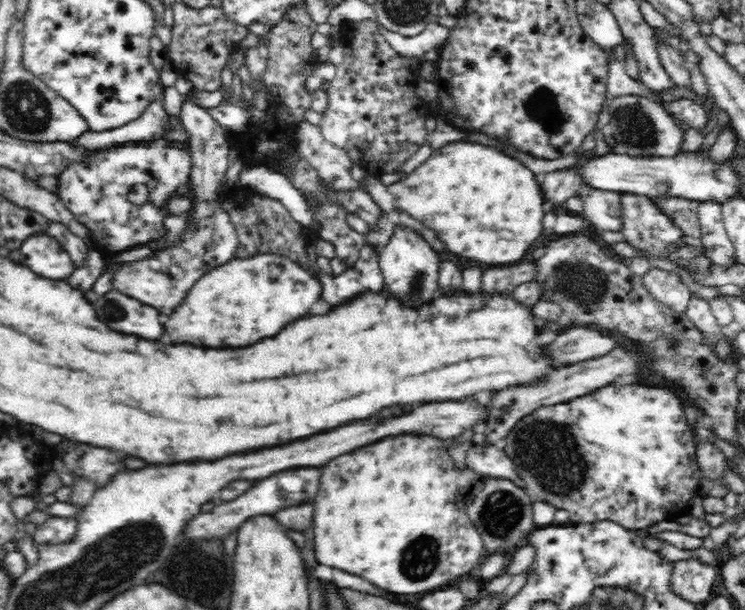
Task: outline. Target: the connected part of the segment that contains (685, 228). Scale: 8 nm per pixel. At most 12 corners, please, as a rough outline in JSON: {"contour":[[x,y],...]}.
{"contour":[[678,196],[651,202],[681,230],[701,237],[699,202]]}

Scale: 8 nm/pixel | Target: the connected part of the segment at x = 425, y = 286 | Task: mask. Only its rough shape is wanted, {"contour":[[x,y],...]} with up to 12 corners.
{"contour":[[396,218],[384,287],[410,304],[438,290],[438,254]]}

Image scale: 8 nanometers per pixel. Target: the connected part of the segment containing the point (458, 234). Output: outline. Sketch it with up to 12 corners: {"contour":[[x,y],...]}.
{"contour":[[458,140],[391,185],[401,208],[482,264],[518,262],[542,234],[538,175]]}

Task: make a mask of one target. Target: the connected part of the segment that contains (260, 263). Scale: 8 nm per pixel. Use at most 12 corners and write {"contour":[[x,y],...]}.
{"contour":[[278,252],[212,268],[166,318],[170,342],[246,346],[322,299]]}

